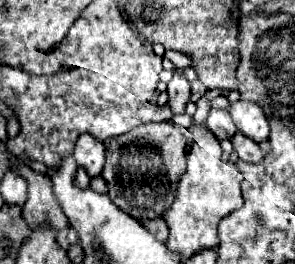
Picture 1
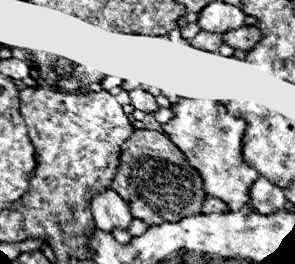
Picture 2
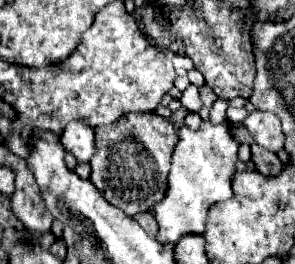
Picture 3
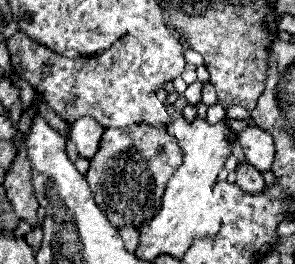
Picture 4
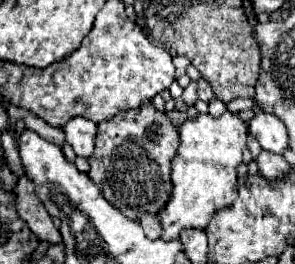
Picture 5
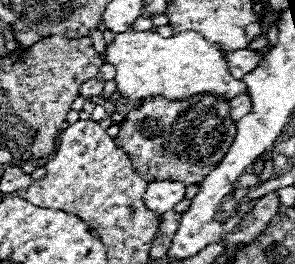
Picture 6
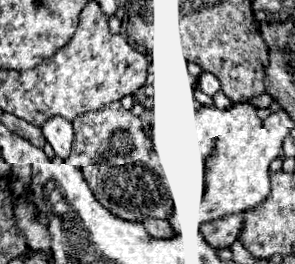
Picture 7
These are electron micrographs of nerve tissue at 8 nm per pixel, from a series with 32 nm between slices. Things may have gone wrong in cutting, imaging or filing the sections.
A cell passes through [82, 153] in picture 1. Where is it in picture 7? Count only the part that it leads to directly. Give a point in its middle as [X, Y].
[59, 135]

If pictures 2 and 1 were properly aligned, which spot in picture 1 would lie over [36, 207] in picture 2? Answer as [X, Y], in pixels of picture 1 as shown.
[41, 93]

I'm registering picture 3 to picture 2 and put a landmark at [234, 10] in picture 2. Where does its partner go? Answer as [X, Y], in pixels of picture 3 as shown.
[278, 135]

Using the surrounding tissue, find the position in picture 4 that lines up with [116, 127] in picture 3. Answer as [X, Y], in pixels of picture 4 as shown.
[124, 135]

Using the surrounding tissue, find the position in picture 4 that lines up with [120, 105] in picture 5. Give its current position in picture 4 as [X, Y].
[134, 115]

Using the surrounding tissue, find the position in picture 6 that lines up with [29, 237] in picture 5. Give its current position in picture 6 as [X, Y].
[276, 225]

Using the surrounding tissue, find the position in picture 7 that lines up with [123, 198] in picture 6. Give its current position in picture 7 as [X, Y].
[61, 99]

